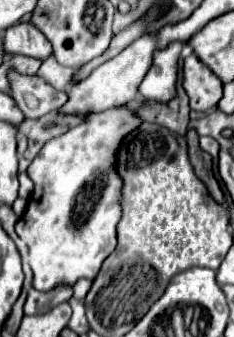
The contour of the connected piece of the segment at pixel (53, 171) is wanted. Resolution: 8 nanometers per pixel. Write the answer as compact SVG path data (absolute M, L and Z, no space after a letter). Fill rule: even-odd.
M116 107L104 113L84 117L84 121L66 131L64 135L46 143L40 155L28 167L28 175L34 181L34 191L28 199L24 215L16 223L16 233L28 245L30 269L34 273L32 287L38 291L48 291L58 283L74 285L80 277L94 279L100 271L102 261L116 247L116 223L120 221L120 177L116 175L114 157L120 145L120 139L134 131L142 121L134 115L132 109Z

